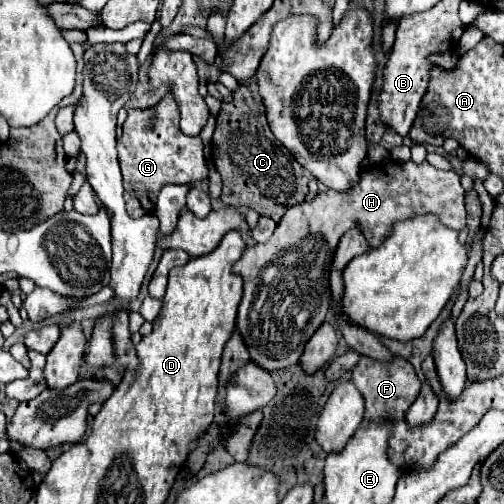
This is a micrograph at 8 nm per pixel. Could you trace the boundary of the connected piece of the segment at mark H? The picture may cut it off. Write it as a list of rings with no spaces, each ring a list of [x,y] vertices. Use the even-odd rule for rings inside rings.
[[[393,159],[381,161],[371,165],[365,173],[361,173],[361,181],[349,191],[349,193],[337,193],[337,191],[323,191],[311,201],[303,201],[281,217],[275,233],[271,239],[263,245],[251,245],[243,251],[241,259],[233,267],[235,275],[241,275],[243,283],[243,299],[239,303],[239,315],[237,315],[237,329],[243,337],[243,343],[247,345],[247,351],[251,355],[251,361],[255,361],[259,367],[271,371],[285,369],[287,365],[295,365],[311,339],[311,335],[321,327],[321,323],[327,321],[327,315],[331,311],[331,287],[329,287],[329,269],[333,261],[333,251],[337,249],[339,239],[345,231],[355,227],[355,221],[361,225],[365,239],[371,247],[379,247],[389,235],[395,223],[403,219],[411,219],[415,215],[427,215],[433,213],[439,217],[439,221],[455,231],[461,231],[465,227],[465,205],[463,205],[465,191],[461,187],[459,175],[455,171],[441,171],[429,165],[427,161],[417,165],[413,161],[399,163]]]

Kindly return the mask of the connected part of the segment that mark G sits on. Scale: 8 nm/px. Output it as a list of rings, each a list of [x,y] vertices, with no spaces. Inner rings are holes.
[[[167,93],[157,105],[153,105],[153,115],[147,115],[147,111],[143,111],[143,109],[129,109],[127,121],[123,123],[123,135],[117,139],[117,159],[119,159],[121,173],[123,173],[127,213],[131,213],[131,217],[143,217],[143,213],[153,213],[155,197],[163,185],[167,185],[167,183],[197,183],[197,181],[207,179],[203,141],[199,137],[181,133],[179,105],[171,97],[171,93]]]

